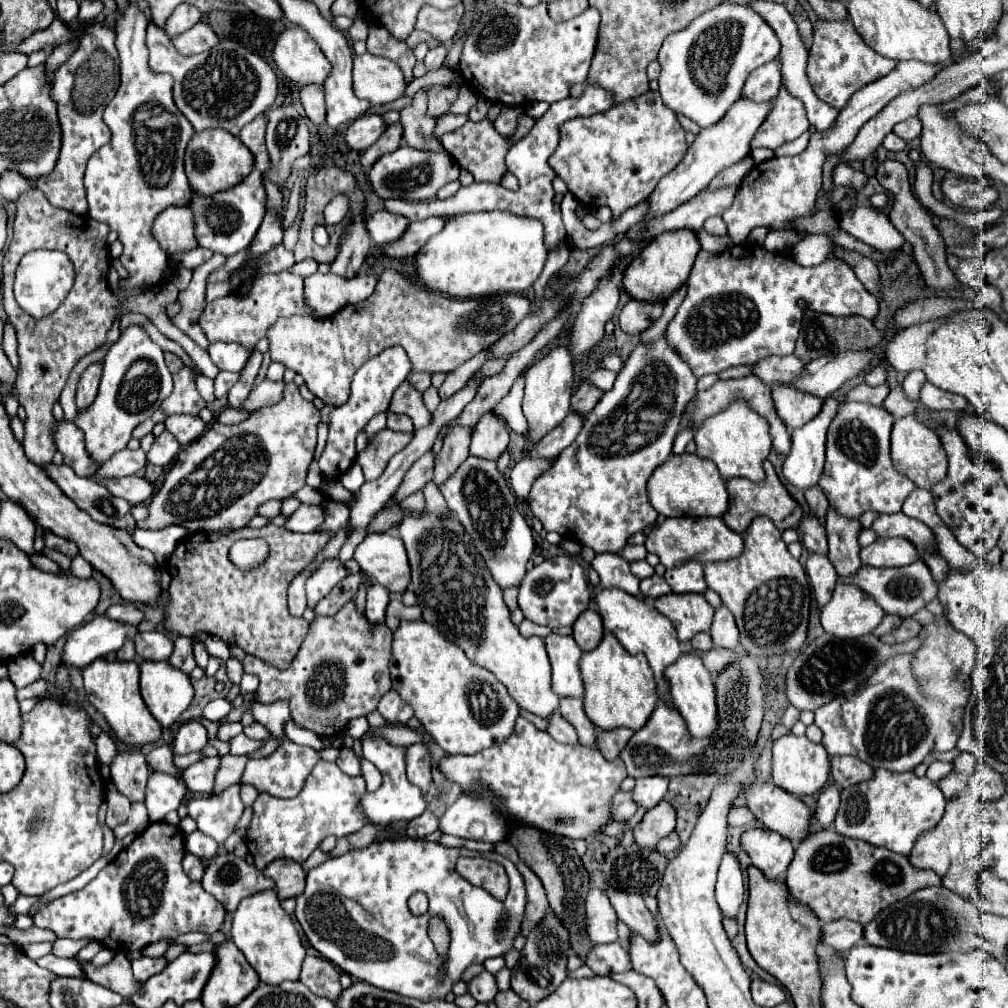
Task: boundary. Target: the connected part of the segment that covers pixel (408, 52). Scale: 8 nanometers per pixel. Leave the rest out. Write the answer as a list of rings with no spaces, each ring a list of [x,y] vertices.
[[[368,25],[366,47],[368,47],[368,53],[372,53],[372,55],[380,55],[380,57],[396,61],[398,67],[404,71],[404,77],[408,83],[414,79],[412,69],[414,69],[416,57],[412,53],[412,49],[404,41],[398,41],[396,37],[392,37],[388,33],[388,29],[384,29],[380,25]]]

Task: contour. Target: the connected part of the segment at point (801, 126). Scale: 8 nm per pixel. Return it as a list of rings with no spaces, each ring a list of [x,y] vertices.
[[[782,87],[772,113],[766,117],[764,125],[760,125],[752,139],[752,149],[778,149],[780,145],[800,137],[804,131],[808,131],[808,127],[810,123],[804,117],[804,105],[800,105],[800,101],[796,101],[794,97],[788,97],[788,93],[784,93]]]

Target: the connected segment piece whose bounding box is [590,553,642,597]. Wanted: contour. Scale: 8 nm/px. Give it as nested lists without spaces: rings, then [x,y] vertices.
[[[596,553],[596,557],[590,561],[590,565],[598,573],[602,587],[618,587],[618,589],[624,589],[626,593],[642,597],[642,593],[638,593],[640,579],[632,575],[630,563],[622,555]]]

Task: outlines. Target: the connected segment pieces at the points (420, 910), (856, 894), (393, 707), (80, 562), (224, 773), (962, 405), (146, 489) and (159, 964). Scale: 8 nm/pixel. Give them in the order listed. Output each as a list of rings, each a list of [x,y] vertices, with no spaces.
[[[417,892],[408,900],[408,907],[414,915],[421,915],[428,910],[428,898],[426,894]]]
[[[820,829],[800,841],[784,883],[790,899],[806,905],[822,923],[852,919],[866,925],[882,909],[908,897],[916,889],[942,885],[942,877],[928,869],[912,867],[906,855],[844,837],[832,829]]]
[[[390,689],[390,691],[380,699],[378,711],[380,711],[388,721],[392,721],[392,723],[396,723],[396,725],[406,725],[406,721],[414,715],[414,711],[410,709],[410,705],[406,705],[406,703],[402,701],[402,697],[400,697],[394,689]]]
[[[80,553],[77,555],[79,556],[76,556],[71,561],[70,570],[74,575],[80,577],[80,579],[89,579],[92,576],[93,568],[82,556],[80,556]]]
[[[224,755],[220,759],[220,767],[216,771],[216,779],[214,779],[214,789],[212,795],[220,795],[224,789],[236,785],[236,763],[246,765],[246,757],[236,757],[236,755]]]
[[[924,383],[920,399],[922,399],[922,405],[928,405],[928,409],[936,409],[936,411],[946,411],[946,409],[962,411],[968,407],[964,397],[948,393],[948,391],[944,391],[932,383]]]
[[[130,475],[124,479],[116,479],[116,481],[102,481],[102,485],[108,487],[116,497],[126,499],[130,505],[144,503],[154,493],[152,481],[138,477],[138,475]]]
[[[140,957],[138,961],[132,961],[132,969],[134,969],[134,979],[144,983],[148,981],[152,975],[160,973],[166,967],[166,961],[162,957],[158,959],[150,959],[150,957]]]

